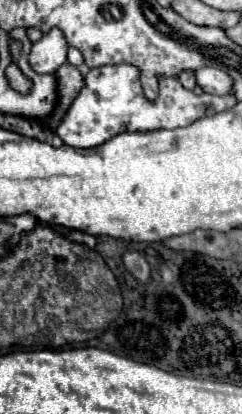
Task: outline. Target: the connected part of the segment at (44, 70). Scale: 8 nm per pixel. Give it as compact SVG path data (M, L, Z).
M52 28L42 40L32 46L30 66L38 74L54 74L66 62L68 44L64 42L64 34Z

